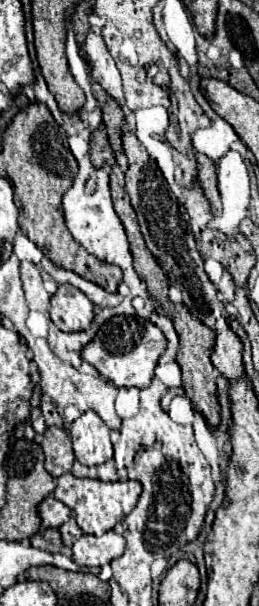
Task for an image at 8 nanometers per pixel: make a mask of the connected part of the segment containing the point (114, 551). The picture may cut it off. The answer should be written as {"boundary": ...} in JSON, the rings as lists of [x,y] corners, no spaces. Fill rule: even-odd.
{"boundary":[[[113,529],[103,535],[83,535],[73,543],[73,561],[81,567],[105,565],[123,555],[125,539]]]}

